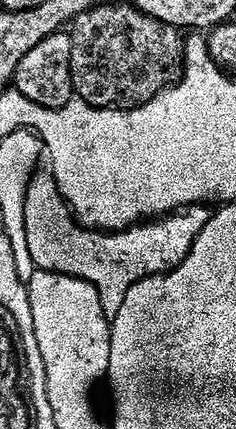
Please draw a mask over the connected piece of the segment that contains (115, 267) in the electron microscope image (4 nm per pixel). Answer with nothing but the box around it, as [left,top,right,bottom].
[24,171,213,318]

